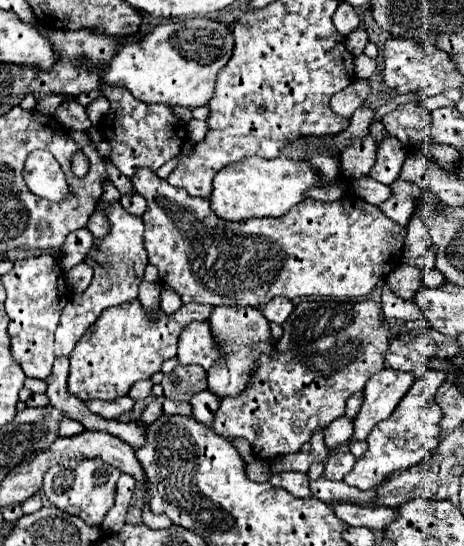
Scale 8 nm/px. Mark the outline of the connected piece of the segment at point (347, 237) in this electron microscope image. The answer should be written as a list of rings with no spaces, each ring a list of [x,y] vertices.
[[[138,168],[138,172],[130,180],[132,180],[134,190],[138,194],[142,194],[146,198],[146,202],[148,202],[148,208],[146,208],[146,212],[142,216],[144,226],[146,226],[144,246],[146,246],[146,252],[148,252],[148,262],[158,268],[160,282],[166,288],[172,288],[182,298],[184,304],[200,302],[200,304],[212,304],[212,306],[260,308],[260,306],[266,306],[276,296],[284,296],[284,298],[290,298],[290,300],[298,298],[298,296],[338,296],[338,298],[350,296],[350,298],[360,298],[360,296],[370,294],[370,290],[380,280],[384,280],[392,272],[392,268],[396,268],[396,264],[400,260],[400,254],[402,254],[404,240],[406,240],[406,228],[402,228],[400,224],[394,224],[388,216],[382,214],[382,210],[378,206],[372,206],[372,204],[368,204],[368,202],[364,202],[360,198],[352,198],[352,200],[350,198],[340,198],[336,202],[320,202],[320,200],[314,200],[314,198],[306,198],[304,204],[298,204],[296,208],[292,208],[292,212],[288,212],[286,216],[280,216],[280,218],[256,218],[256,220],[246,220],[246,222],[224,222],[210,210],[210,200],[208,198],[196,198],[196,196],[186,194],[182,188],[176,188],[176,186],[168,184],[166,180],[162,180],[150,168]]]

